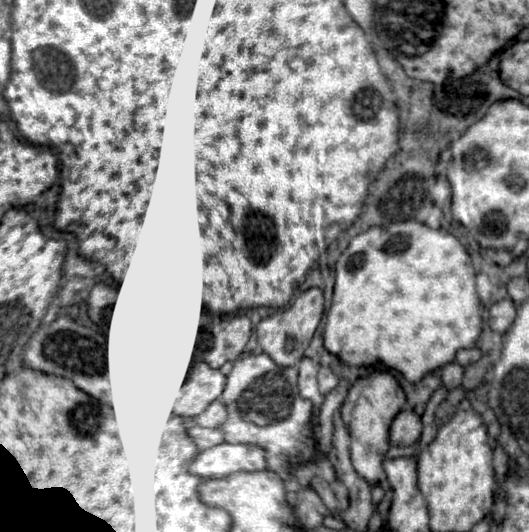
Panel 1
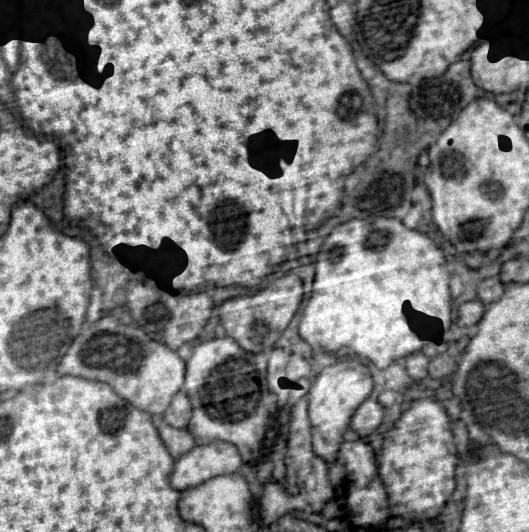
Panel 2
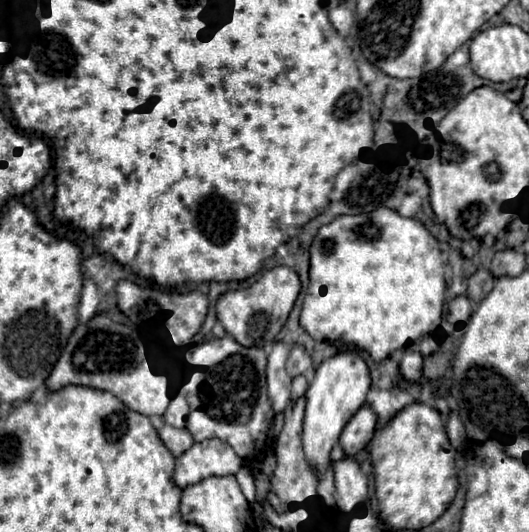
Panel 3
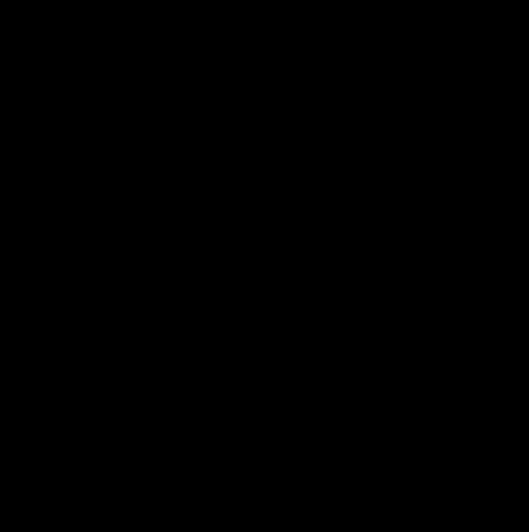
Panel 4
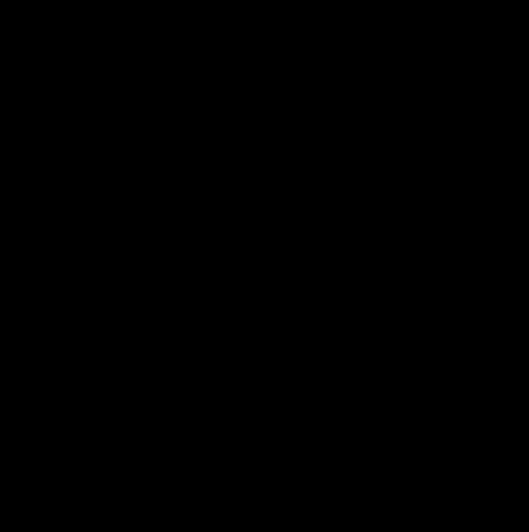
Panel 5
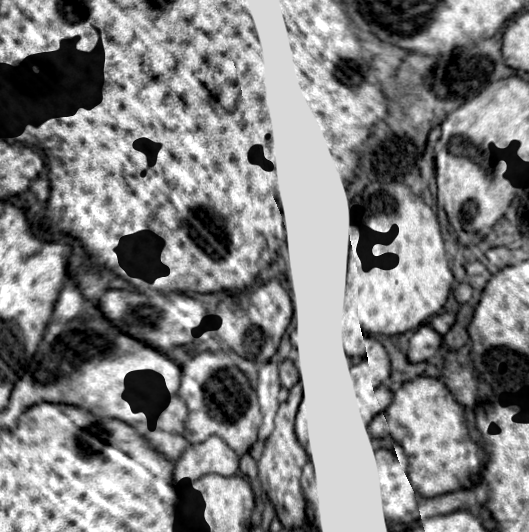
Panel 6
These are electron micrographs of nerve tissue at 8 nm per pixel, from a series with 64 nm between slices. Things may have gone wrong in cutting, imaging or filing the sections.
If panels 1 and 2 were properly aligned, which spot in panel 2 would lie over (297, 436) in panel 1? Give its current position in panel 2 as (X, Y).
(263, 430)

